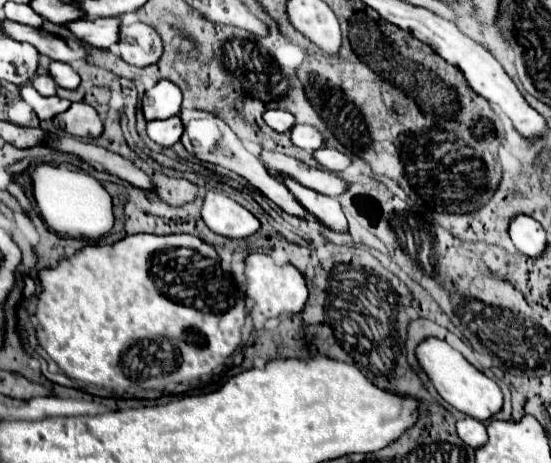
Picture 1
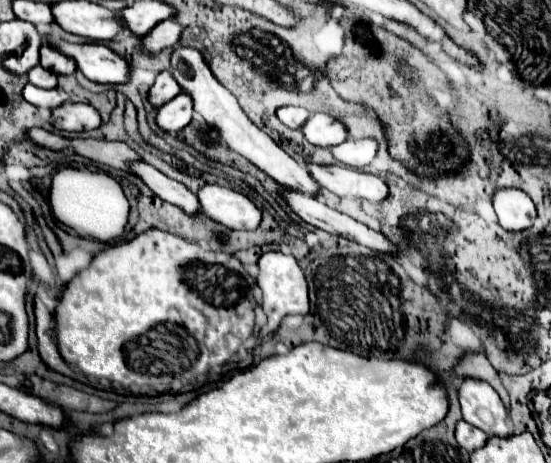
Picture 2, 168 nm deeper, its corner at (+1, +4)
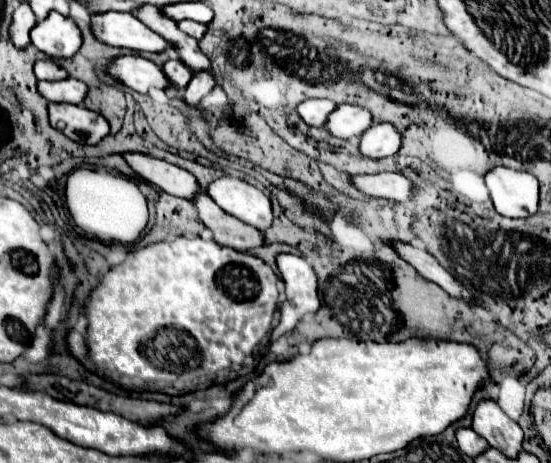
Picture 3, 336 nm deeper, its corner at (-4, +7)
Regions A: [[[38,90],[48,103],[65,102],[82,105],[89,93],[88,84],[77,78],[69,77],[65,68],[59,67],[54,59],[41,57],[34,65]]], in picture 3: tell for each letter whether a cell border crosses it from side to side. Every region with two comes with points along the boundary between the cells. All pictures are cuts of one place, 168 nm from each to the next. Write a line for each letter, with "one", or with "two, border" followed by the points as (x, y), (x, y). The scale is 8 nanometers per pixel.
A: two, border (68, 77), (58, 80), (38, 81)

